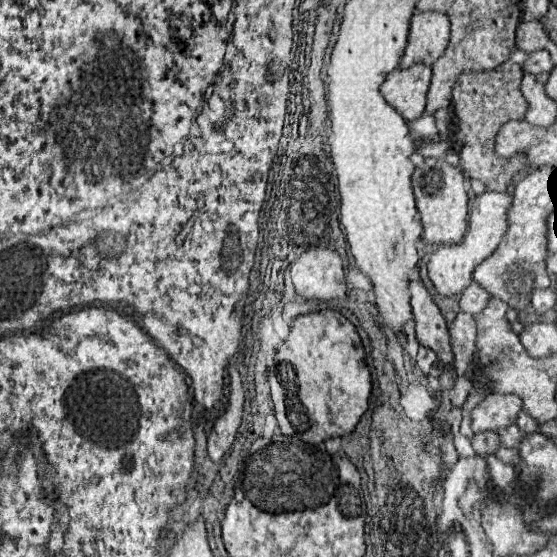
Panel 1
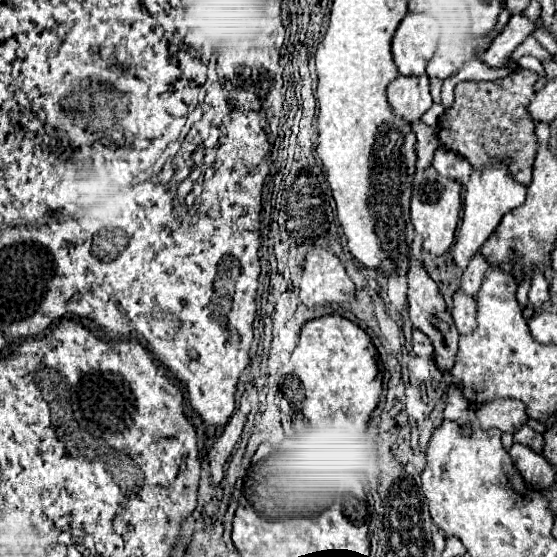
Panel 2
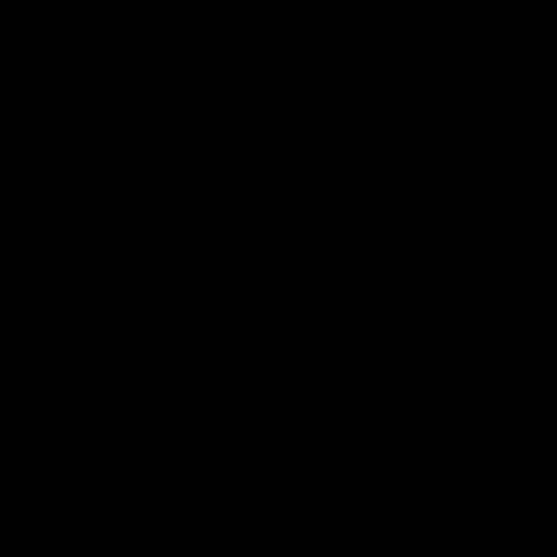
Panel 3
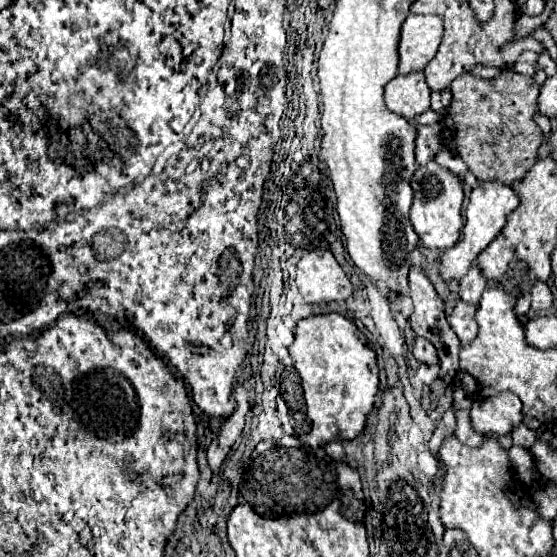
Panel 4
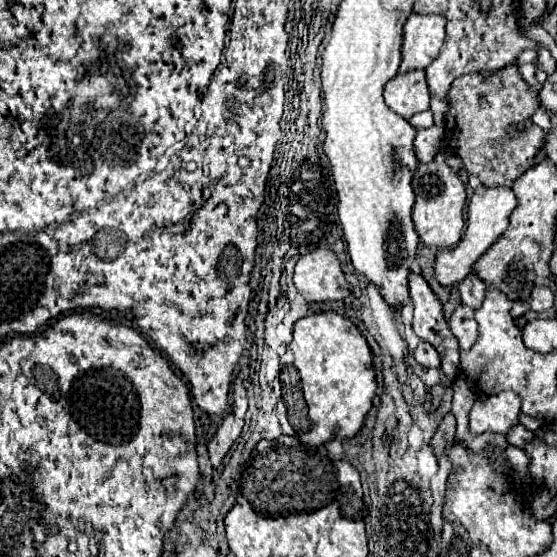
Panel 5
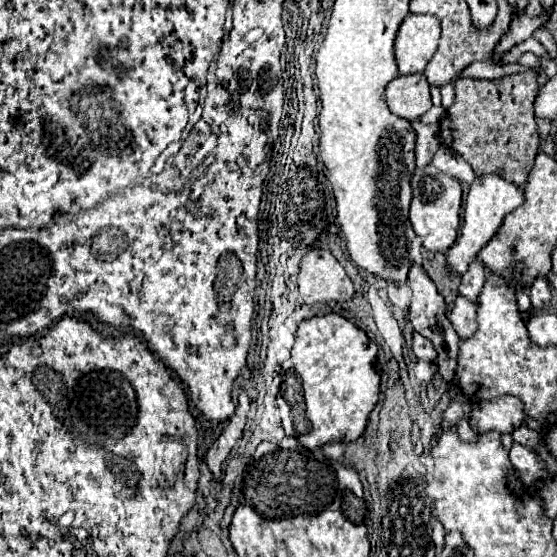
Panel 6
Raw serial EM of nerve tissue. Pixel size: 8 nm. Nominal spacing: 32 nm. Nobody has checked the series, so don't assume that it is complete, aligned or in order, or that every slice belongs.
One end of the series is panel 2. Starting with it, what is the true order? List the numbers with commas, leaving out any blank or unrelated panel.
2, 6, 4, 5, 1

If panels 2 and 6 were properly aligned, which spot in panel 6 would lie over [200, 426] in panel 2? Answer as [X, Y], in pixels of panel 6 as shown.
[200, 426]

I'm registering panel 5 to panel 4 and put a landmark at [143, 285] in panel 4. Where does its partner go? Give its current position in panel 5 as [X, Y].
[143, 285]

